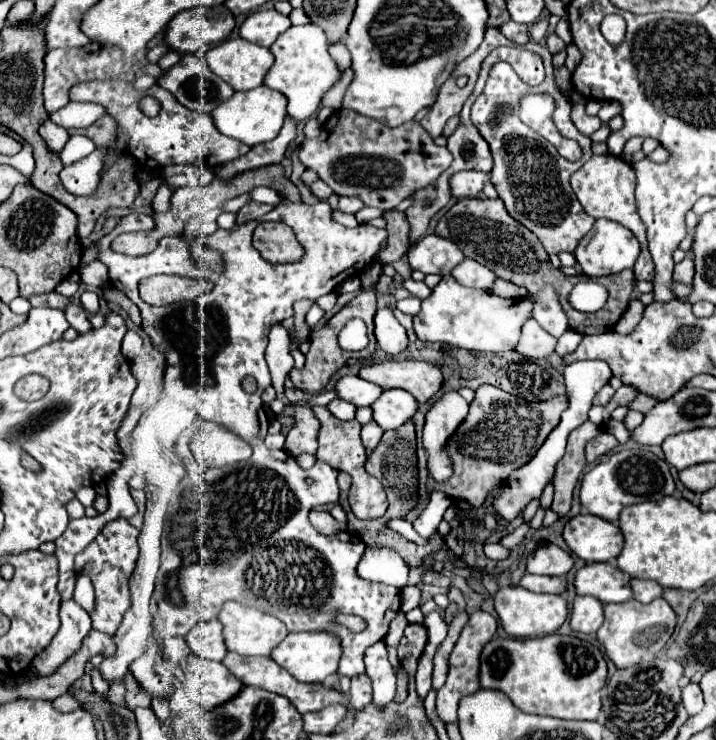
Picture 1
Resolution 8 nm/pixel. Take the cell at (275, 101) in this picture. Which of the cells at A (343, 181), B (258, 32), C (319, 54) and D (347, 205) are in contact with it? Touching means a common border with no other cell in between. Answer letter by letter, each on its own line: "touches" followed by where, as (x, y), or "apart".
A: apart
B: apart
C: touches (279, 92)
D: apart

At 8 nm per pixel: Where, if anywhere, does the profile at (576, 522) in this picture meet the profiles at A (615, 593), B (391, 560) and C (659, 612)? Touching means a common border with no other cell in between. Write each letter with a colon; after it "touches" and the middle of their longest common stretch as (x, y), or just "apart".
A: touches (599, 561)
B: apart
C: apart

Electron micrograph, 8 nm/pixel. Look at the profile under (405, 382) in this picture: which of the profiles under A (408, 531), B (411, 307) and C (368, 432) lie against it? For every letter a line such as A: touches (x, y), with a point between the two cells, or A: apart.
A: apart
B: apart
C: apart

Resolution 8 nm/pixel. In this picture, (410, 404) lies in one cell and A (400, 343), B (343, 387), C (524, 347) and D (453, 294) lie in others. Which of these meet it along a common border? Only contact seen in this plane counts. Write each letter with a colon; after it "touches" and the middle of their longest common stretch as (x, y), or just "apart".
A: apart
B: touches (376, 398)
C: apart
D: apart

